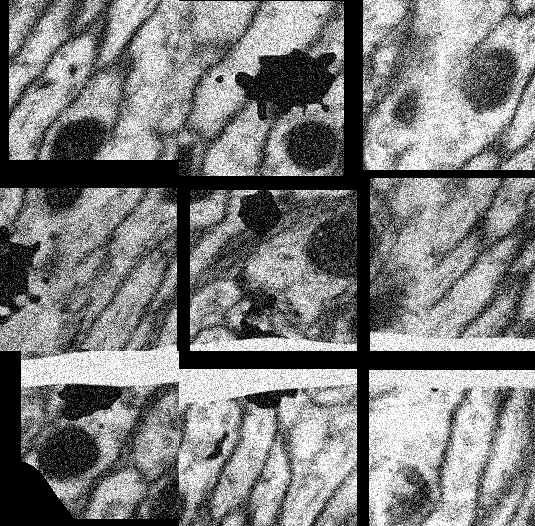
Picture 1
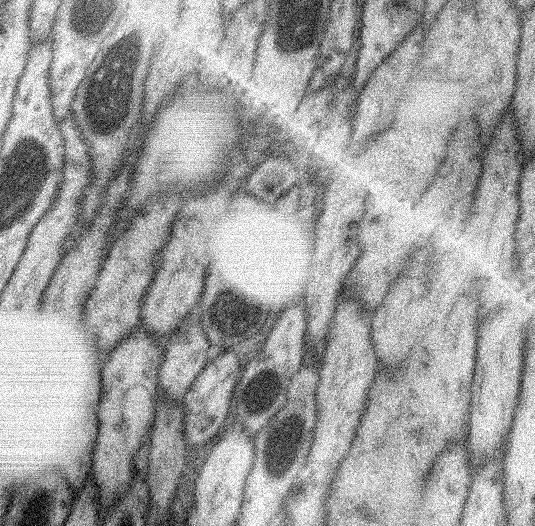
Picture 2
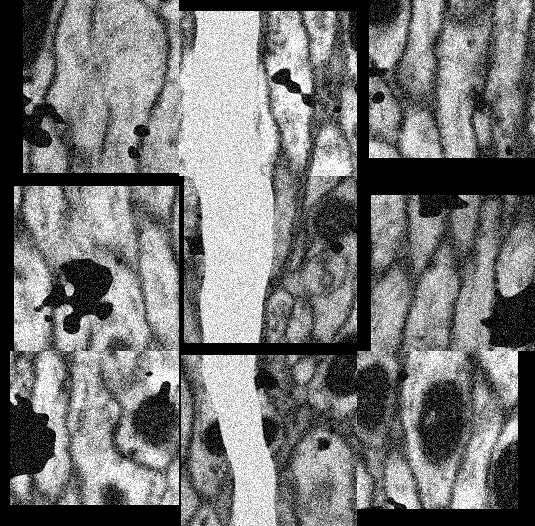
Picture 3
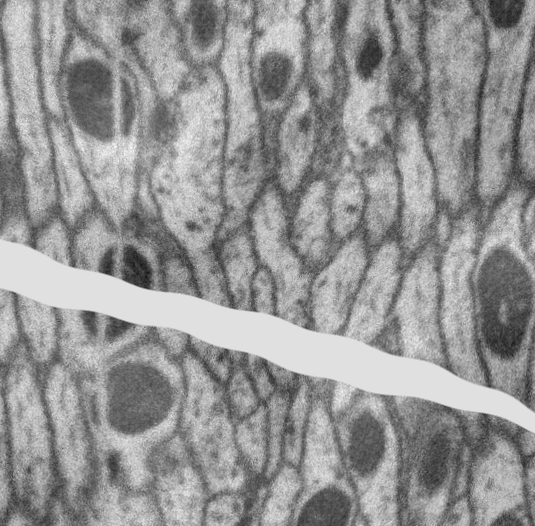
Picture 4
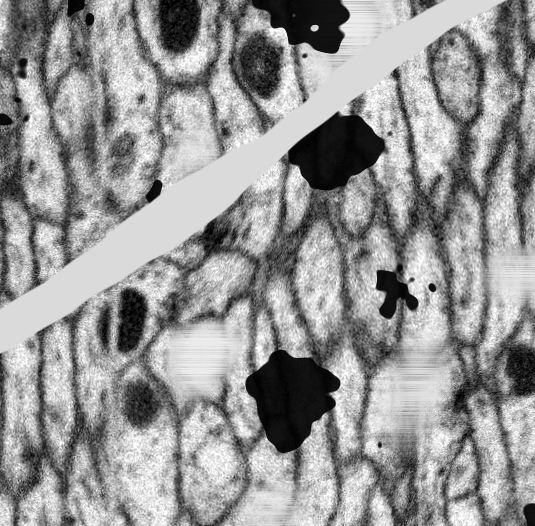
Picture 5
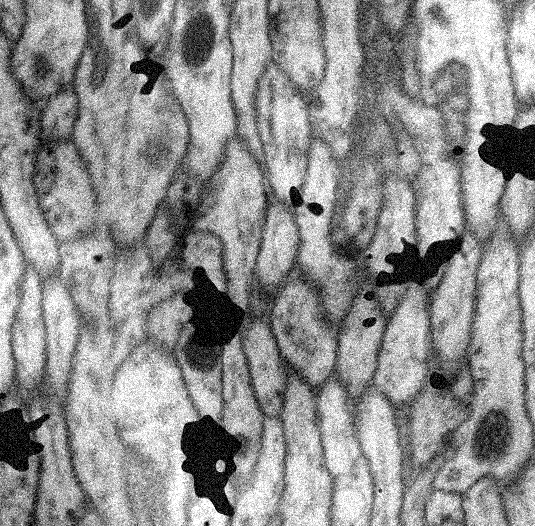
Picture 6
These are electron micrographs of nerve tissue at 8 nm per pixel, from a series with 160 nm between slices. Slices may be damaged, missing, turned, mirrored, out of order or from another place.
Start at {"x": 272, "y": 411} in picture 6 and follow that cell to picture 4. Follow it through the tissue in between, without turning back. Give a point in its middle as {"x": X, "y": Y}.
{"x": 265, "y": 300}

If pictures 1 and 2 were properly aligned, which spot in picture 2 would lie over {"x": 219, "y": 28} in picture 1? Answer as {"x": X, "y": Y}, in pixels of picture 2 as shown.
{"x": 369, "y": 475}

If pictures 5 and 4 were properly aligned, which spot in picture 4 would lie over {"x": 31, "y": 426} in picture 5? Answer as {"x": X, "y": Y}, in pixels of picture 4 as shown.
{"x": 19, "y": 422}

